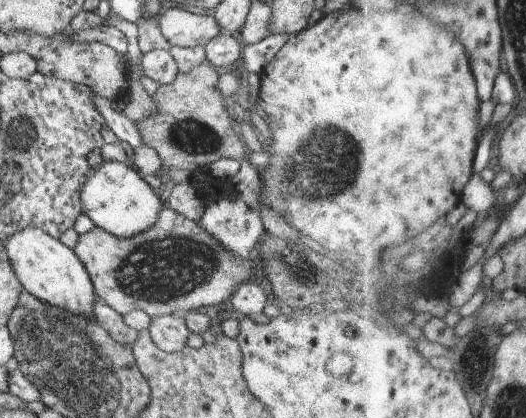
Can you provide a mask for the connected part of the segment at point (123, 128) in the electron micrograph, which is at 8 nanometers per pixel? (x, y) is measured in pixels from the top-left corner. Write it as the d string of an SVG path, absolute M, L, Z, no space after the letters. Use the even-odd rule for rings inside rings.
M92 92L90 99L92 99L92 103L94 103L94 109L102 115L105 126L112 131L120 144L130 148L143 145L142 139L140 139L140 133L138 133L138 129L136 129L133 121L126 120L121 113L113 111L112 107L110 107L110 102L102 99L100 95Z

